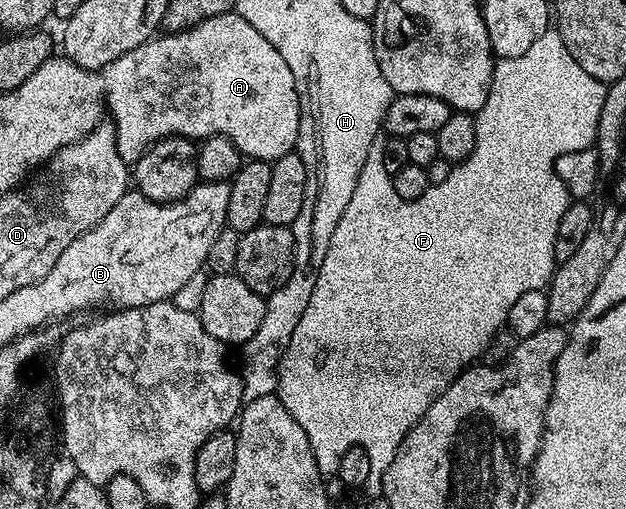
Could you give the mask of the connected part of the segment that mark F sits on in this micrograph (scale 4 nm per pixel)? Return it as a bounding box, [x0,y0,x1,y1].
[278,30,607,474]

